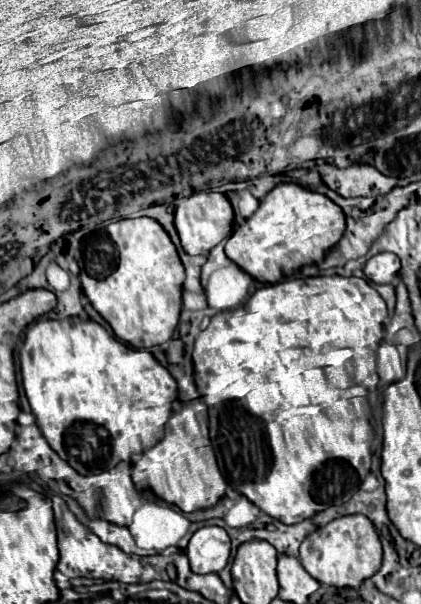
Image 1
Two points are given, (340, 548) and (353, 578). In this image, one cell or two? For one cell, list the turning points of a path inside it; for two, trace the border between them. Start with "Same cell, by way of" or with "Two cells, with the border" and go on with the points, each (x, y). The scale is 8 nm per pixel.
Same cell, by way of (357, 570)

